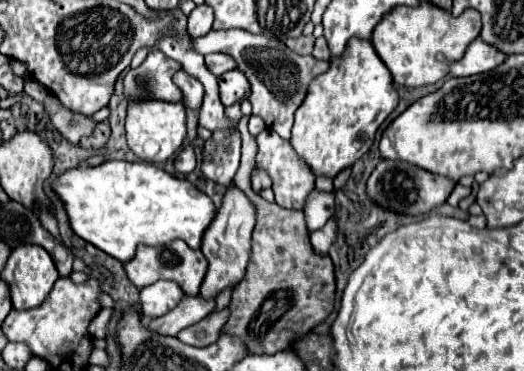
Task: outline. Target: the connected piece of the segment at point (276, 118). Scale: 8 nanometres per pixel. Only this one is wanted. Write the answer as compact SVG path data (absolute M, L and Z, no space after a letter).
M210 30L206 36L192 38L190 44L198 54L206 56L210 52L224 52L236 60L238 70L242 70L250 82L252 92L248 100L252 104L252 114L260 116L266 122L266 126L278 132L284 140L290 140L292 118L296 108L306 98L306 88L310 80L328 70L328 62L316 60L312 56L298 56L292 50L288 50L284 42L246 30Z

